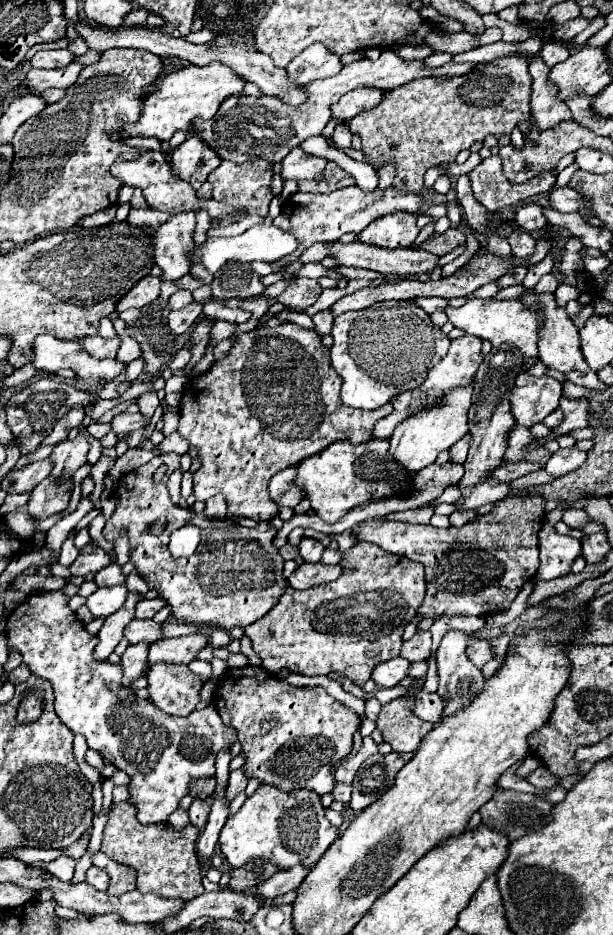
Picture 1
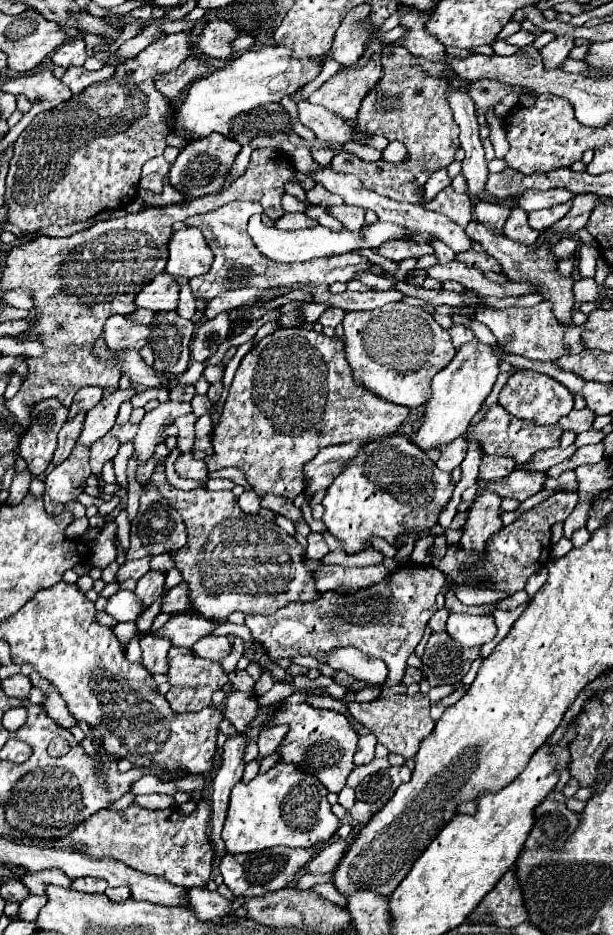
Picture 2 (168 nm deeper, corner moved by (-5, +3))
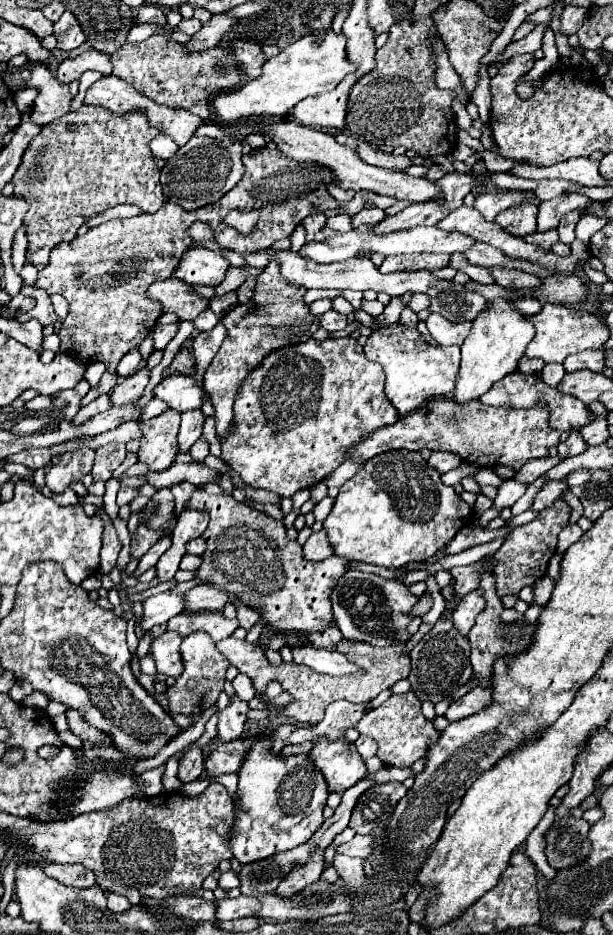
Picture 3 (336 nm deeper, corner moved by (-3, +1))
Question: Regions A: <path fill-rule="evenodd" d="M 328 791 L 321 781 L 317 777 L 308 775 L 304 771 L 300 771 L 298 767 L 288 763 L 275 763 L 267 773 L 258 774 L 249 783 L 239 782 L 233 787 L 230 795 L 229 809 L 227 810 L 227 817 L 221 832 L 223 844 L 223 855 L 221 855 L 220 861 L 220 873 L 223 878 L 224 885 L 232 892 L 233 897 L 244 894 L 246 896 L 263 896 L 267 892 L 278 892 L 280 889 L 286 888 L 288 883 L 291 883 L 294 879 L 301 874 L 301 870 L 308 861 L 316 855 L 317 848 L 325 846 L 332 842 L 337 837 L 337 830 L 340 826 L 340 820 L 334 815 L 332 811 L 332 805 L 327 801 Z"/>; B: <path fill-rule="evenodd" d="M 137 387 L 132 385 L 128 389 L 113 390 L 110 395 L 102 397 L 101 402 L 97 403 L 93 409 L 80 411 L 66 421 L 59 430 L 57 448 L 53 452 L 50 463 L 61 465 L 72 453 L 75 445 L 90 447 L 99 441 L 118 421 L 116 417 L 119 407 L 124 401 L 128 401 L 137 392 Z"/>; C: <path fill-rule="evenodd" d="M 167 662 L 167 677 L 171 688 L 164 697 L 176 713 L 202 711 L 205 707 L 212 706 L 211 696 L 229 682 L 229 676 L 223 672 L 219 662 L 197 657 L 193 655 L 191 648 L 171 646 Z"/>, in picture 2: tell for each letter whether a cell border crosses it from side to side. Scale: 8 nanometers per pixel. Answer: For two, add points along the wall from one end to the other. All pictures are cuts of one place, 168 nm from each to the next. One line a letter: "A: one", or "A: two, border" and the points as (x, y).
A: two, border (316, 848), (276, 845), (253, 852), (224, 853)
B: two, border (86, 412), (75, 441), (76, 444)
C: one

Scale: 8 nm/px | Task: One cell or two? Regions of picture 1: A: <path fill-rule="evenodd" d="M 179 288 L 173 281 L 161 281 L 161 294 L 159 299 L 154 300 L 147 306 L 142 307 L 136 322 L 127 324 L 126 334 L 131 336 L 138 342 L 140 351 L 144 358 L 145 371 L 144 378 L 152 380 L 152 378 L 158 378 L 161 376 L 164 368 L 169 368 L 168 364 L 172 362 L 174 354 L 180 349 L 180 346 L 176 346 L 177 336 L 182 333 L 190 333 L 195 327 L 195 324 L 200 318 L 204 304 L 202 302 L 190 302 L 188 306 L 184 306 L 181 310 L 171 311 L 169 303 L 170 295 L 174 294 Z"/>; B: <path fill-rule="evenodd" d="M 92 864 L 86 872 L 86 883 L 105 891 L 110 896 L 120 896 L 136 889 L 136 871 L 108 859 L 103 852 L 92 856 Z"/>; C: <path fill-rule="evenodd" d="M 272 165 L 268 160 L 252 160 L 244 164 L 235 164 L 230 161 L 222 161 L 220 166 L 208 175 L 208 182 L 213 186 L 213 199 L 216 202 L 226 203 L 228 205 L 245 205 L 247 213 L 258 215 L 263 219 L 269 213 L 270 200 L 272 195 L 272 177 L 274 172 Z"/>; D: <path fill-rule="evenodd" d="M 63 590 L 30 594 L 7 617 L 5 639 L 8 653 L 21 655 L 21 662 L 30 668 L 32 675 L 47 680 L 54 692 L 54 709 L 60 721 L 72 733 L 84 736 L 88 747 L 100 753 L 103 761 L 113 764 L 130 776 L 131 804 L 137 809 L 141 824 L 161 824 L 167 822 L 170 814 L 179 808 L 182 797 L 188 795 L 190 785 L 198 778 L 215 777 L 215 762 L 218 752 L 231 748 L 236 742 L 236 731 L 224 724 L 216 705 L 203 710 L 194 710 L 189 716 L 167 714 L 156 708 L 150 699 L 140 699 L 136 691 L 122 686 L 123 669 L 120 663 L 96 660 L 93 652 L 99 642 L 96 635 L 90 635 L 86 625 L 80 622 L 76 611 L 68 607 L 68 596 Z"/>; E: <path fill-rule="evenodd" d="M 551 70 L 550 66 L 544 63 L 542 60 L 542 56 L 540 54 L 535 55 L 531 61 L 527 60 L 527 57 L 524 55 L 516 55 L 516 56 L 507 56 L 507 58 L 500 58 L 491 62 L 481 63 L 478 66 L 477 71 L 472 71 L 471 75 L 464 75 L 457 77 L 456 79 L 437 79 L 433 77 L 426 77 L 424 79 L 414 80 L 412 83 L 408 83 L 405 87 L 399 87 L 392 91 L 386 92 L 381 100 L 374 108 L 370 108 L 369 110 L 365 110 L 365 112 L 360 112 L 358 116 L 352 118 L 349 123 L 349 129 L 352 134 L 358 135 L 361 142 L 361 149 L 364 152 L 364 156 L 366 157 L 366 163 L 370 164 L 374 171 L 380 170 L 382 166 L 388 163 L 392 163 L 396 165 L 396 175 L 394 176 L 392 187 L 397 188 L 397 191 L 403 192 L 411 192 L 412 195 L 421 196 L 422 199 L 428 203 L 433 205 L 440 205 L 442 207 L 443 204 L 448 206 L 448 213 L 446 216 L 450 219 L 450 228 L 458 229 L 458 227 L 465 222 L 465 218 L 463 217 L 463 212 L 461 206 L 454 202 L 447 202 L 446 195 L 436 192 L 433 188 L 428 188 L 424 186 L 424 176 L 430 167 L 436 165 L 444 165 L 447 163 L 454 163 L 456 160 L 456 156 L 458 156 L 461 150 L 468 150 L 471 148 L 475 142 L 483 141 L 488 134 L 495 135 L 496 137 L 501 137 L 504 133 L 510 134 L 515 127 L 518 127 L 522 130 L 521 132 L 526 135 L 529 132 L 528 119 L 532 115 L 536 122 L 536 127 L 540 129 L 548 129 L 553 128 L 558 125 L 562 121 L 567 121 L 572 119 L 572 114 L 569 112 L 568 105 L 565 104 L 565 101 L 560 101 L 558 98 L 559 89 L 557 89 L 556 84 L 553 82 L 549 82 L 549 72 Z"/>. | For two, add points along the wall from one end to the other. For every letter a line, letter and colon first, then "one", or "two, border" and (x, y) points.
A: two, border (171, 311), (167, 315), (167, 324), (168, 328), (177, 335)
B: two, border (93, 865), (100, 867), (108, 876), (108, 885), (105, 891)
C: one
D: one
E: two, border (529, 61), (528, 70), (532, 79), (529, 102), (531, 114)

